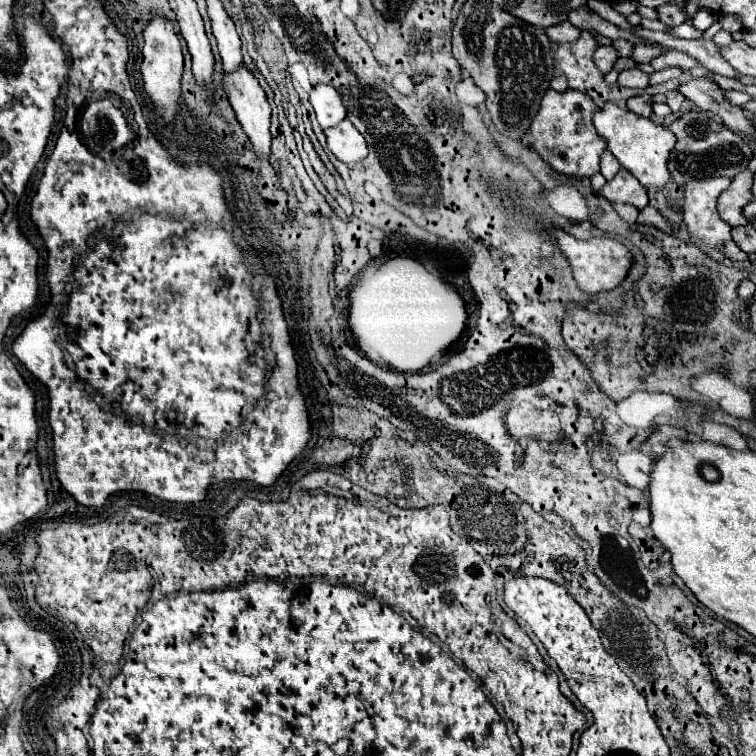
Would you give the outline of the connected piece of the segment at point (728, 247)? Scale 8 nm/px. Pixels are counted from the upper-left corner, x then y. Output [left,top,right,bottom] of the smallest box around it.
[724,241,748,261]

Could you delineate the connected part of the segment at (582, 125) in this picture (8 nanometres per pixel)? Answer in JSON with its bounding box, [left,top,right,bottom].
[530,89,606,179]

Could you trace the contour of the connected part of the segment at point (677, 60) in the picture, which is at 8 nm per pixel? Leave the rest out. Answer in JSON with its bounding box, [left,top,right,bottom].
[650,50,699,71]

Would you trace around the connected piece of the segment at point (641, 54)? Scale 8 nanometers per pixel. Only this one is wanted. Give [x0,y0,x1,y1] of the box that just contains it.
[630,45,660,63]

